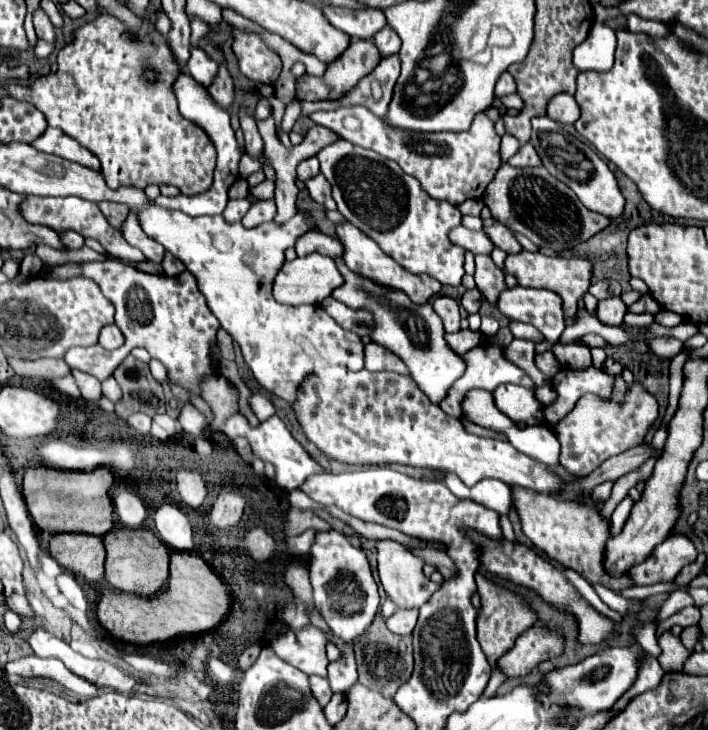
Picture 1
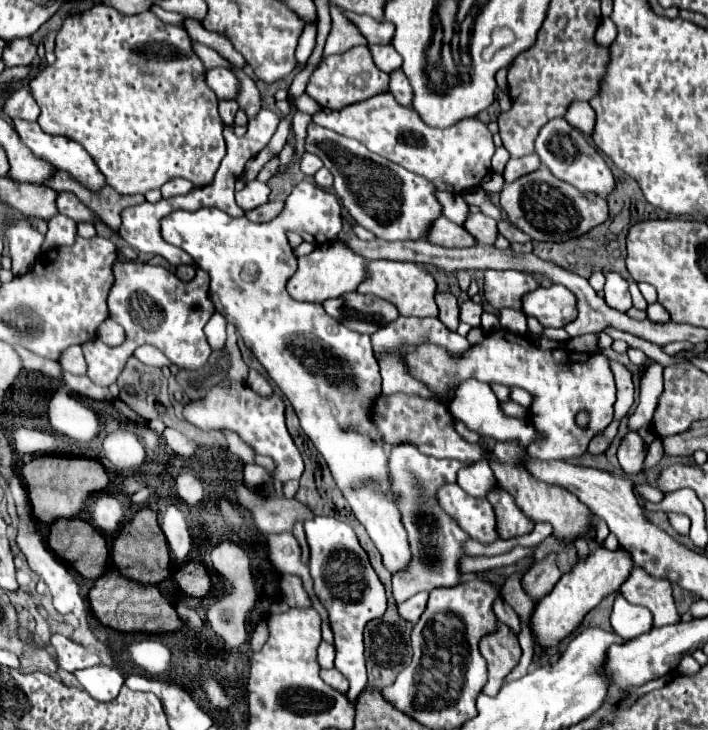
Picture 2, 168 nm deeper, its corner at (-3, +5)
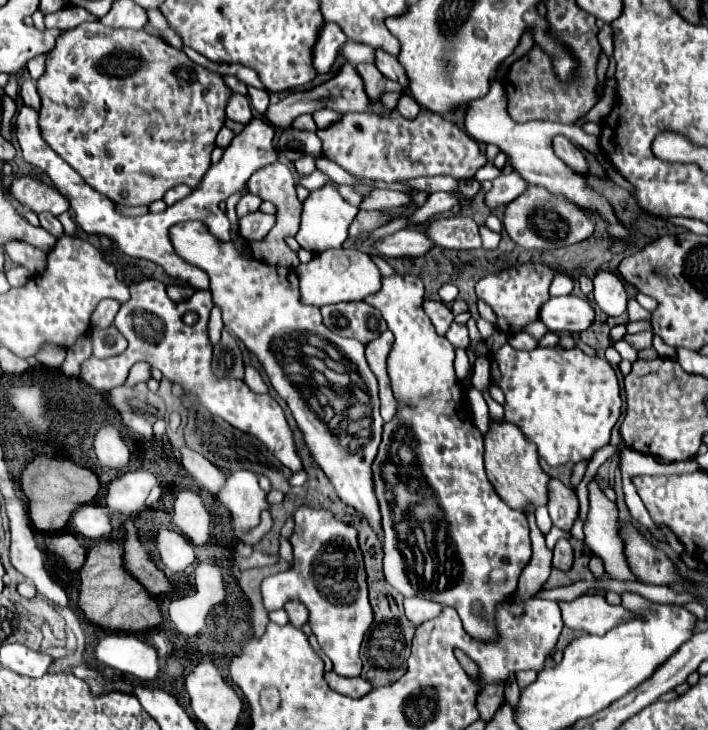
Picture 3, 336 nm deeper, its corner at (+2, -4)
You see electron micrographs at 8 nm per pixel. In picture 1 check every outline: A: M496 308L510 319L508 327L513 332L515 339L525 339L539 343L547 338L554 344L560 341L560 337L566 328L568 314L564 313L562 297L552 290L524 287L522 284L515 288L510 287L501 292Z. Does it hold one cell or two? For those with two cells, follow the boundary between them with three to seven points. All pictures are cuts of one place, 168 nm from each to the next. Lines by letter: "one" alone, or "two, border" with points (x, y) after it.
A: two, border (510, 320), (514, 319), (529, 323), (543, 339)

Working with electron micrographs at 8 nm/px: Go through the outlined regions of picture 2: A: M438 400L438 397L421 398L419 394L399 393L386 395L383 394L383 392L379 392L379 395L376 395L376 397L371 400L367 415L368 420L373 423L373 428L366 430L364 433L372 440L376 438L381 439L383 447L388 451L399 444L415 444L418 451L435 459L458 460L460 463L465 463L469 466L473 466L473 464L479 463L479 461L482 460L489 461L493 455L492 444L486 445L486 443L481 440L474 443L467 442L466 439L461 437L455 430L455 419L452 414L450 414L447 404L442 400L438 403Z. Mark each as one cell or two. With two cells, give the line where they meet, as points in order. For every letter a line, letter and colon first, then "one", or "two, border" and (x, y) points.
A: one

